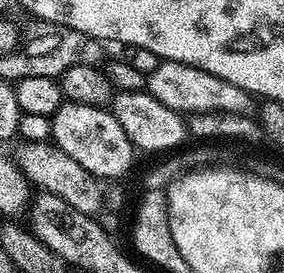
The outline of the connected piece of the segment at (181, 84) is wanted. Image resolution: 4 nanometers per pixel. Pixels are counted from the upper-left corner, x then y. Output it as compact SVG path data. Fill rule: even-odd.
M161 61L146 77L146 92L162 107L170 107L175 113L191 115L193 113L229 113L248 117L255 114L258 101L253 94L242 91L242 87L234 87L226 79L218 79L218 75L210 75L210 71L202 71L198 67L190 67L177 61Z

